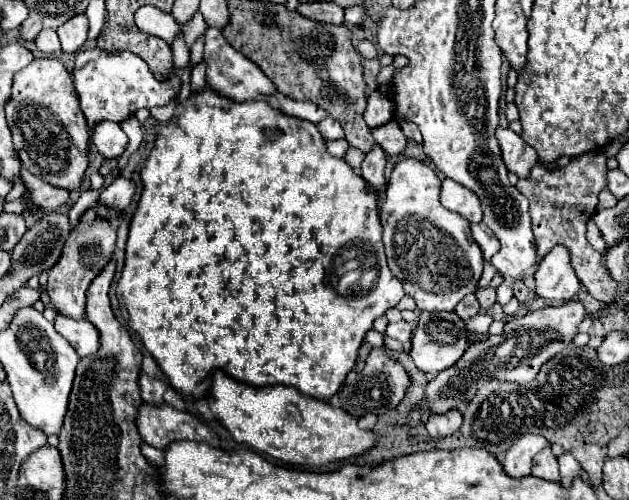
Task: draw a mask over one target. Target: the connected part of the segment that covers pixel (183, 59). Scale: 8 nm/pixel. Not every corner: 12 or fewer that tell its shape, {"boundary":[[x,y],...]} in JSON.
{"boundary":[[177,37],[173,63],[177,67],[189,65],[189,49],[183,37]]}

